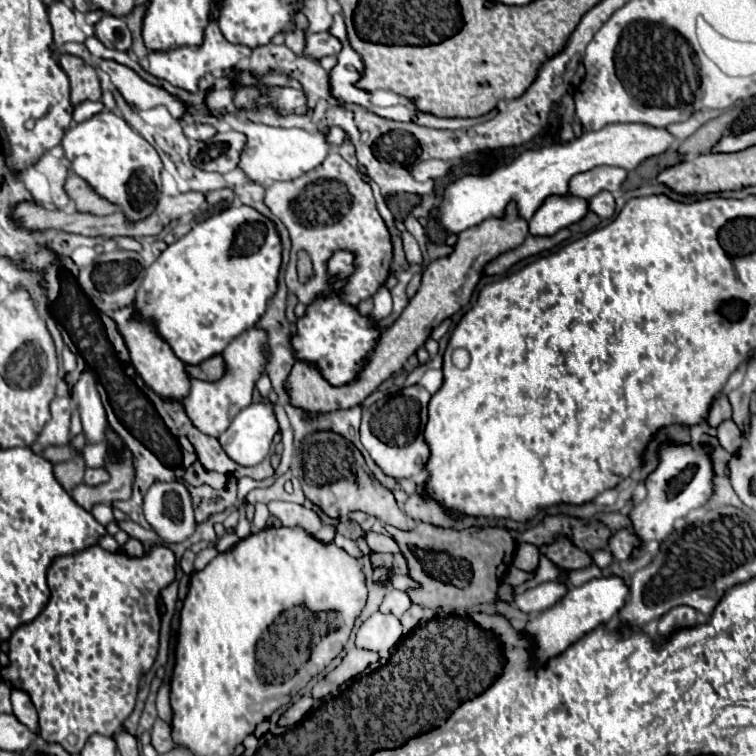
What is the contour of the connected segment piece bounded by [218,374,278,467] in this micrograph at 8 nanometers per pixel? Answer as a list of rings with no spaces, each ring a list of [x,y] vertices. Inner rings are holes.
[[[264,374],[256,383],[260,395],[266,398],[266,401],[260,401],[260,403],[252,403],[248,407],[244,407],[236,417],[234,421],[230,423],[230,427],[218,437],[222,449],[228,453],[230,459],[234,459],[236,463],[240,465],[246,465],[246,467],[252,467],[252,465],[258,465],[270,451],[270,443],[272,443],[272,437],[278,433],[278,419],[276,419],[276,413],[274,413],[274,403],[268,401],[268,394],[272,390],[272,385],[269,377]]]

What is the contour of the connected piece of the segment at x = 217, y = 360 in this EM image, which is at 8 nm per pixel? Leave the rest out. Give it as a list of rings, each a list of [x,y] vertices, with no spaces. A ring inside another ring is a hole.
[[[216,355],[216,357],[210,357],[198,365],[184,365],[186,367],[186,373],[190,377],[196,377],[196,379],[204,379],[204,381],[216,381],[222,377],[224,373],[224,363],[222,363],[222,357]]]

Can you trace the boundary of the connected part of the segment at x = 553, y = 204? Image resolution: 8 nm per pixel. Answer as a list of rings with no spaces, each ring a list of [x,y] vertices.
[[[548,197],[544,205],[536,211],[536,217],[530,221],[532,235],[552,235],[562,227],[568,227],[580,221],[588,211],[586,199],[578,197]]]

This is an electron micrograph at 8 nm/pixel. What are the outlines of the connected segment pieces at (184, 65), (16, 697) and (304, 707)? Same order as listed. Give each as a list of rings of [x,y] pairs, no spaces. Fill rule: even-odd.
[[[210,21],[210,25],[206,27],[206,33],[204,33],[204,43],[200,47],[184,45],[184,47],[176,47],[176,49],[168,49],[168,51],[152,51],[152,53],[148,53],[148,71],[158,79],[166,79],[176,87],[194,93],[198,89],[198,79],[202,75],[206,75],[208,71],[214,71],[214,69],[238,67],[250,55],[252,55],[250,47],[234,45],[234,43],[226,41],[220,27],[214,21]]]
[[[12,689],[12,707],[14,707],[14,715],[18,721],[22,721],[32,733],[38,735],[38,713],[30,701],[30,697],[20,691],[20,689]]]
[[[308,695],[308,697],[302,697],[298,703],[294,703],[282,717],[280,717],[280,725],[282,727],[292,727],[292,725],[296,725],[298,721],[302,721],[302,717],[308,713],[312,709],[312,697]]]

